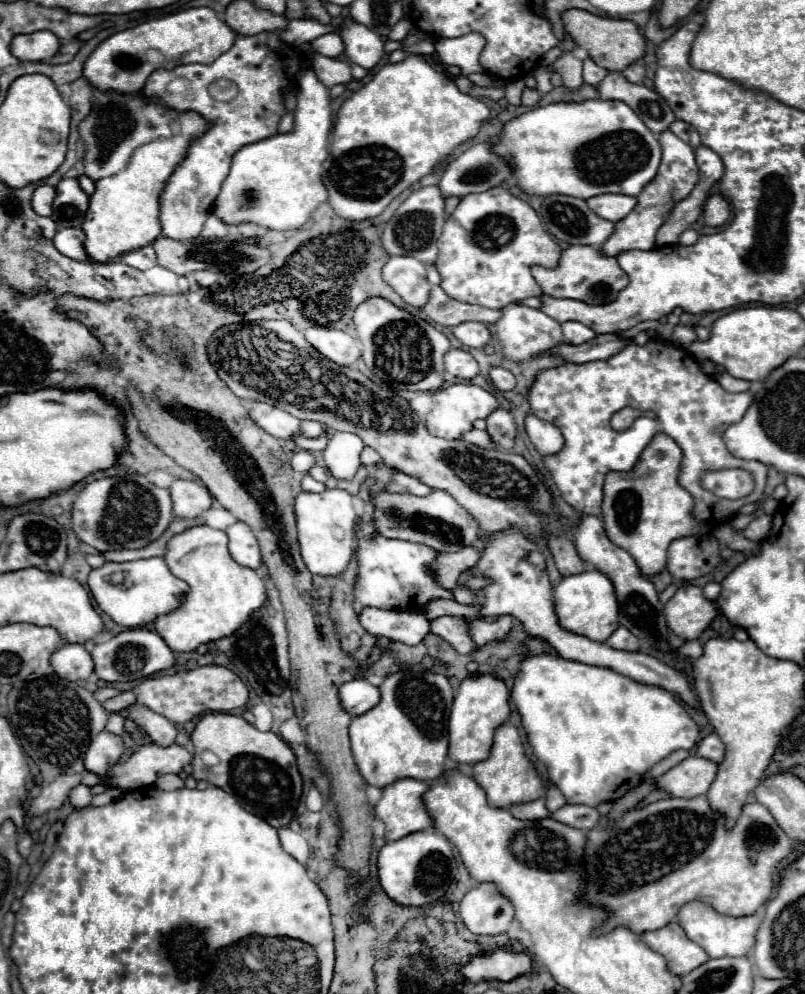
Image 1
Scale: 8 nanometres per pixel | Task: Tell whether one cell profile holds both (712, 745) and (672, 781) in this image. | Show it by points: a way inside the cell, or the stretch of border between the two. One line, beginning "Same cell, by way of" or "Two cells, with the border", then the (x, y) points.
Two cells, with the border (694, 753), (698, 756), (702, 756), (702, 758), (713, 760), (714, 762), (717, 762), (719, 765)

